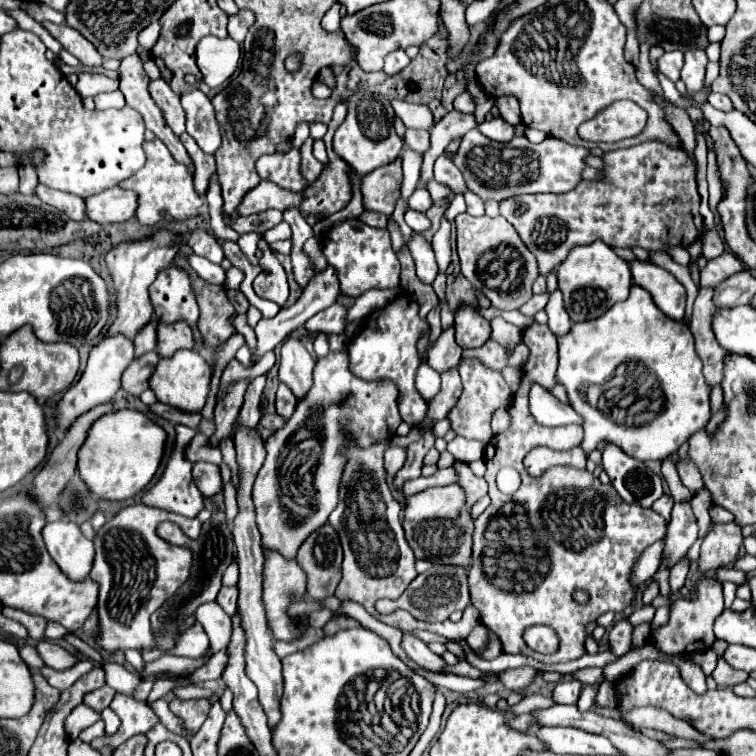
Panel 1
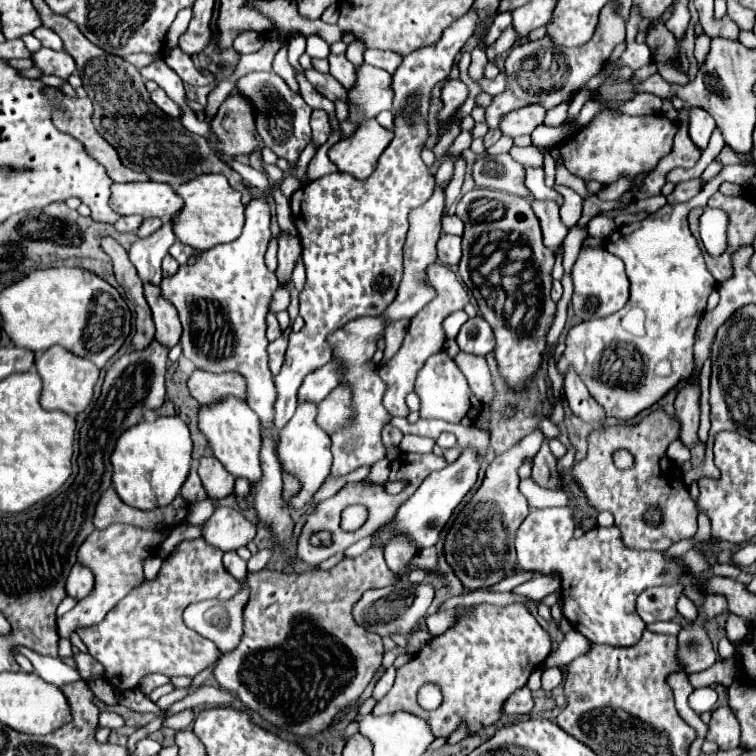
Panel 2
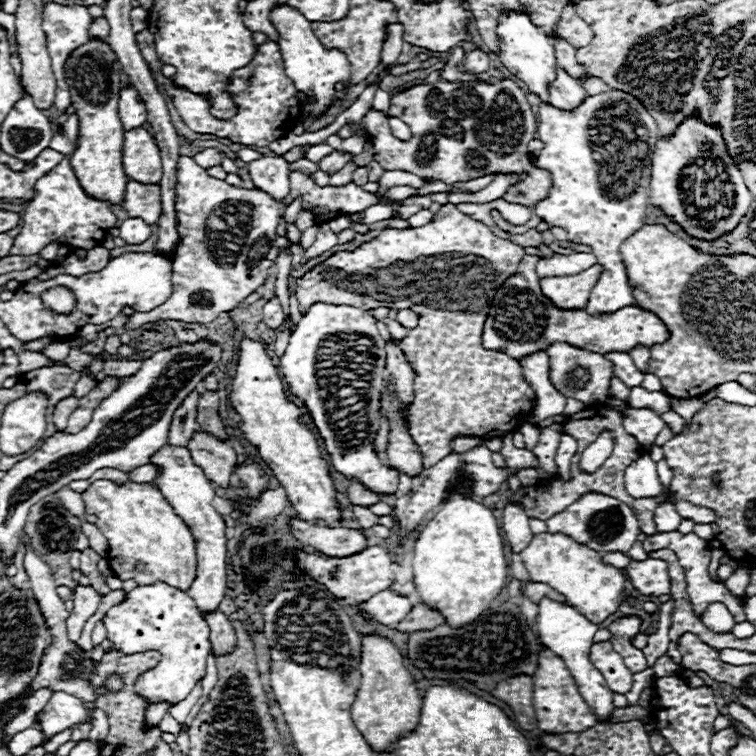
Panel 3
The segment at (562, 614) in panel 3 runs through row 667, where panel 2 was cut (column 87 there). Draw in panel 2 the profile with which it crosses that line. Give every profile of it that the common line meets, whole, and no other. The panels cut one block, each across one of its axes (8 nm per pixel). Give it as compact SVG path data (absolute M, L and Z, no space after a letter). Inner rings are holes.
M76 562L66 580L68 596L80 600L92 590L92 586L94 586L94 576L92 576L90 568L84 568L84 566L80 566L80 562Z

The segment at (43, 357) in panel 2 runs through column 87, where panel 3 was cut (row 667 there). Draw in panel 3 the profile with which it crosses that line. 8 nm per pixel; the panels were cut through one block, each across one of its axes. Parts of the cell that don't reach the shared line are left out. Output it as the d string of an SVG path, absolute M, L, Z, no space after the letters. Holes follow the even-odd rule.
M380 632L362 634L360 674L362 682L356 692L356 702L352 704L354 724L362 730L362 736L374 750L392 750L396 738L418 726L422 694L402 662L402 652Z

